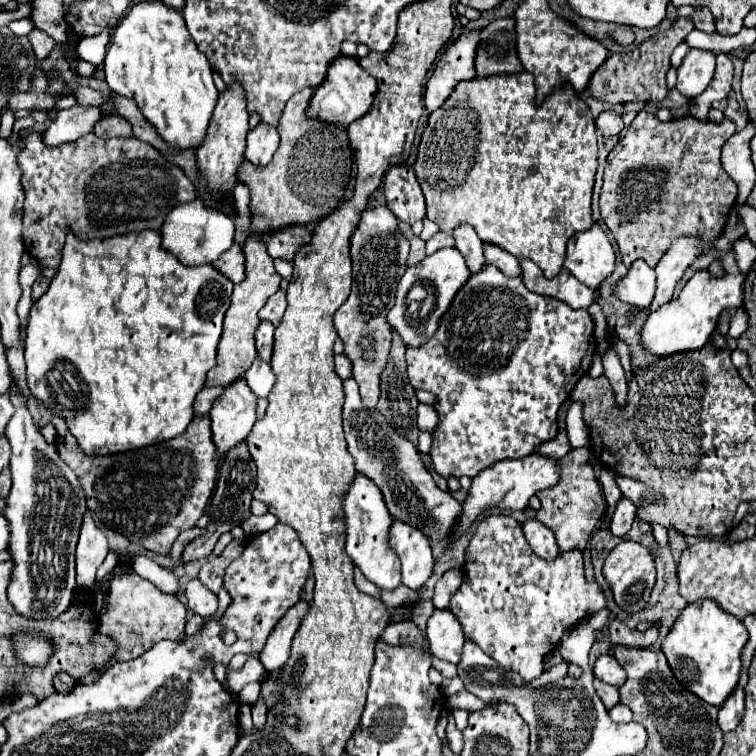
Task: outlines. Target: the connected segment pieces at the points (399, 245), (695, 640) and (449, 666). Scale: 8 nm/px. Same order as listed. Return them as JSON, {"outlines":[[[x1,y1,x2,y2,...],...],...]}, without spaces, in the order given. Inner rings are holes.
{"outlines":[[[377,207,365,211,351,237,351,261,353,261,353,287,349,299,335,313,335,329,343,341,343,355,351,361,351,377,359,385,359,395,369,409,377,405,381,373,387,365,391,349,391,331,387,325,387,313,393,307,393,293,397,281,405,273,409,253,409,241,397,229,397,217,389,207]],[[701,601,687,605,677,617,675,625,661,643,669,667,679,683,705,703,723,707,739,681,739,655,747,643,747,631,739,619,721,611,715,601]],[[433,659,433,667,443,675,443,677,455,677,457,675,457,666,453,663,445,663,441,659]]]}

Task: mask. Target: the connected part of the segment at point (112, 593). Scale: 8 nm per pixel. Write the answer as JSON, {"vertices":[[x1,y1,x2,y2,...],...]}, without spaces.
{"vertices":[[133,569,119,571,109,585,107,611,99,615,99,629,117,643,117,655,109,659,109,665,135,659,149,651,157,641,185,641,185,607,167,593,161,593,151,581,141,579]]}

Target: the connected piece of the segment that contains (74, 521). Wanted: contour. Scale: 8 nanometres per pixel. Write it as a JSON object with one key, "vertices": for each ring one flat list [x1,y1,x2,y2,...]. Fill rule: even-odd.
{"vertices":[[11,383,9,395,15,413,7,423,5,437,11,445,9,467,13,473,13,487,1,513,11,529,9,555,13,561,13,573,7,597,17,615,25,619,49,619,61,615,71,605,73,589,77,589,75,547,87,503,77,475,61,461,55,445,49,445,43,439,27,411,25,397,15,383]]}

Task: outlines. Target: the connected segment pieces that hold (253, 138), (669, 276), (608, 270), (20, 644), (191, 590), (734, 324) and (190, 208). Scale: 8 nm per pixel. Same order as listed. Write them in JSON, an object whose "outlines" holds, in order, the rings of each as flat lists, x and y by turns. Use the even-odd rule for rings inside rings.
{"outlines":[[[259,123,253,131,247,135,247,151,245,159,253,165,267,165,279,145,279,133,275,127]],[[679,237,677,241,673,241,669,251,661,257,661,261,655,267,657,291,655,291,653,303,645,309,645,313,655,311,657,307,661,307,663,303,667,303,673,297,677,283,685,275,685,269,689,269,693,265,693,261,697,257,701,257,703,253,707,253,707,251,693,237]],[[597,223,583,233,575,233,573,239,567,241,565,267,591,289,599,289,615,271,613,245]],[[17,633,13,637,13,645,17,657,27,665,45,665,47,659,53,655,53,645,43,635]],[[199,579,189,581,185,595,187,595,187,605,193,613,201,617,211,617,217,611,217,597,207,587,203,587]],[[739,307,739,309,735,311,735,315,731,317,731,323,729,323,729,335,735,337,735,339,739,339,741,333,743,333,745,329,747,329,747,313,745,313,743,307]],[[195,199,185,205,177,205,173,209,163,227,161,227,161,247,167,249,171,255,175,255,183,265,205,265,213,263,223,251,227,251,233,245,233,219,225,213,219,213,215,209,207,209,201,199]]]}

